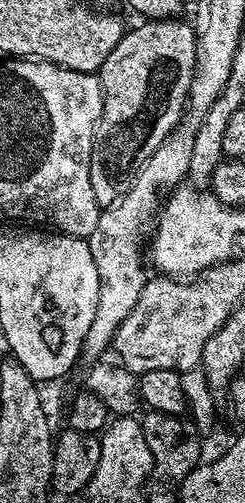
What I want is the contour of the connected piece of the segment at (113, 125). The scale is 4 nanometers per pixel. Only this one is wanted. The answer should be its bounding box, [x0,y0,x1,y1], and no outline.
[90,18,196,208]

